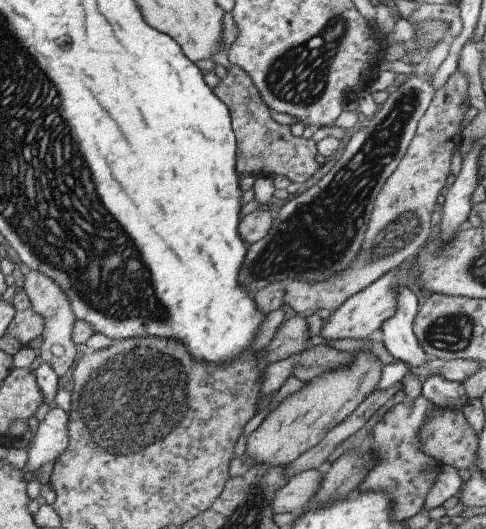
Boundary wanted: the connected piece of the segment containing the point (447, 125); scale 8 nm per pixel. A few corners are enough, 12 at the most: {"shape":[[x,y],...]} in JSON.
{"shape":[[457,68],[382,186],[357,258],[283,282],[304,318],[419,253],[470,106]]}

